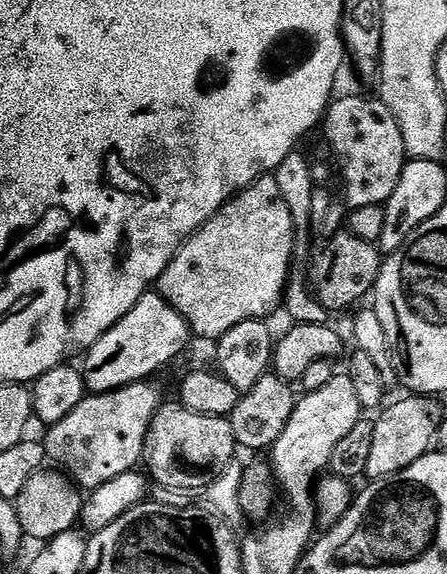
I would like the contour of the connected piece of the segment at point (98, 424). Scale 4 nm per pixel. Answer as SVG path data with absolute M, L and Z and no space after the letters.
M150 383L129 384L114 392L88 395L43 438L46 457L58 464L77 484L92 491L119 474L132 471L144 457L147 430L161 398Z

